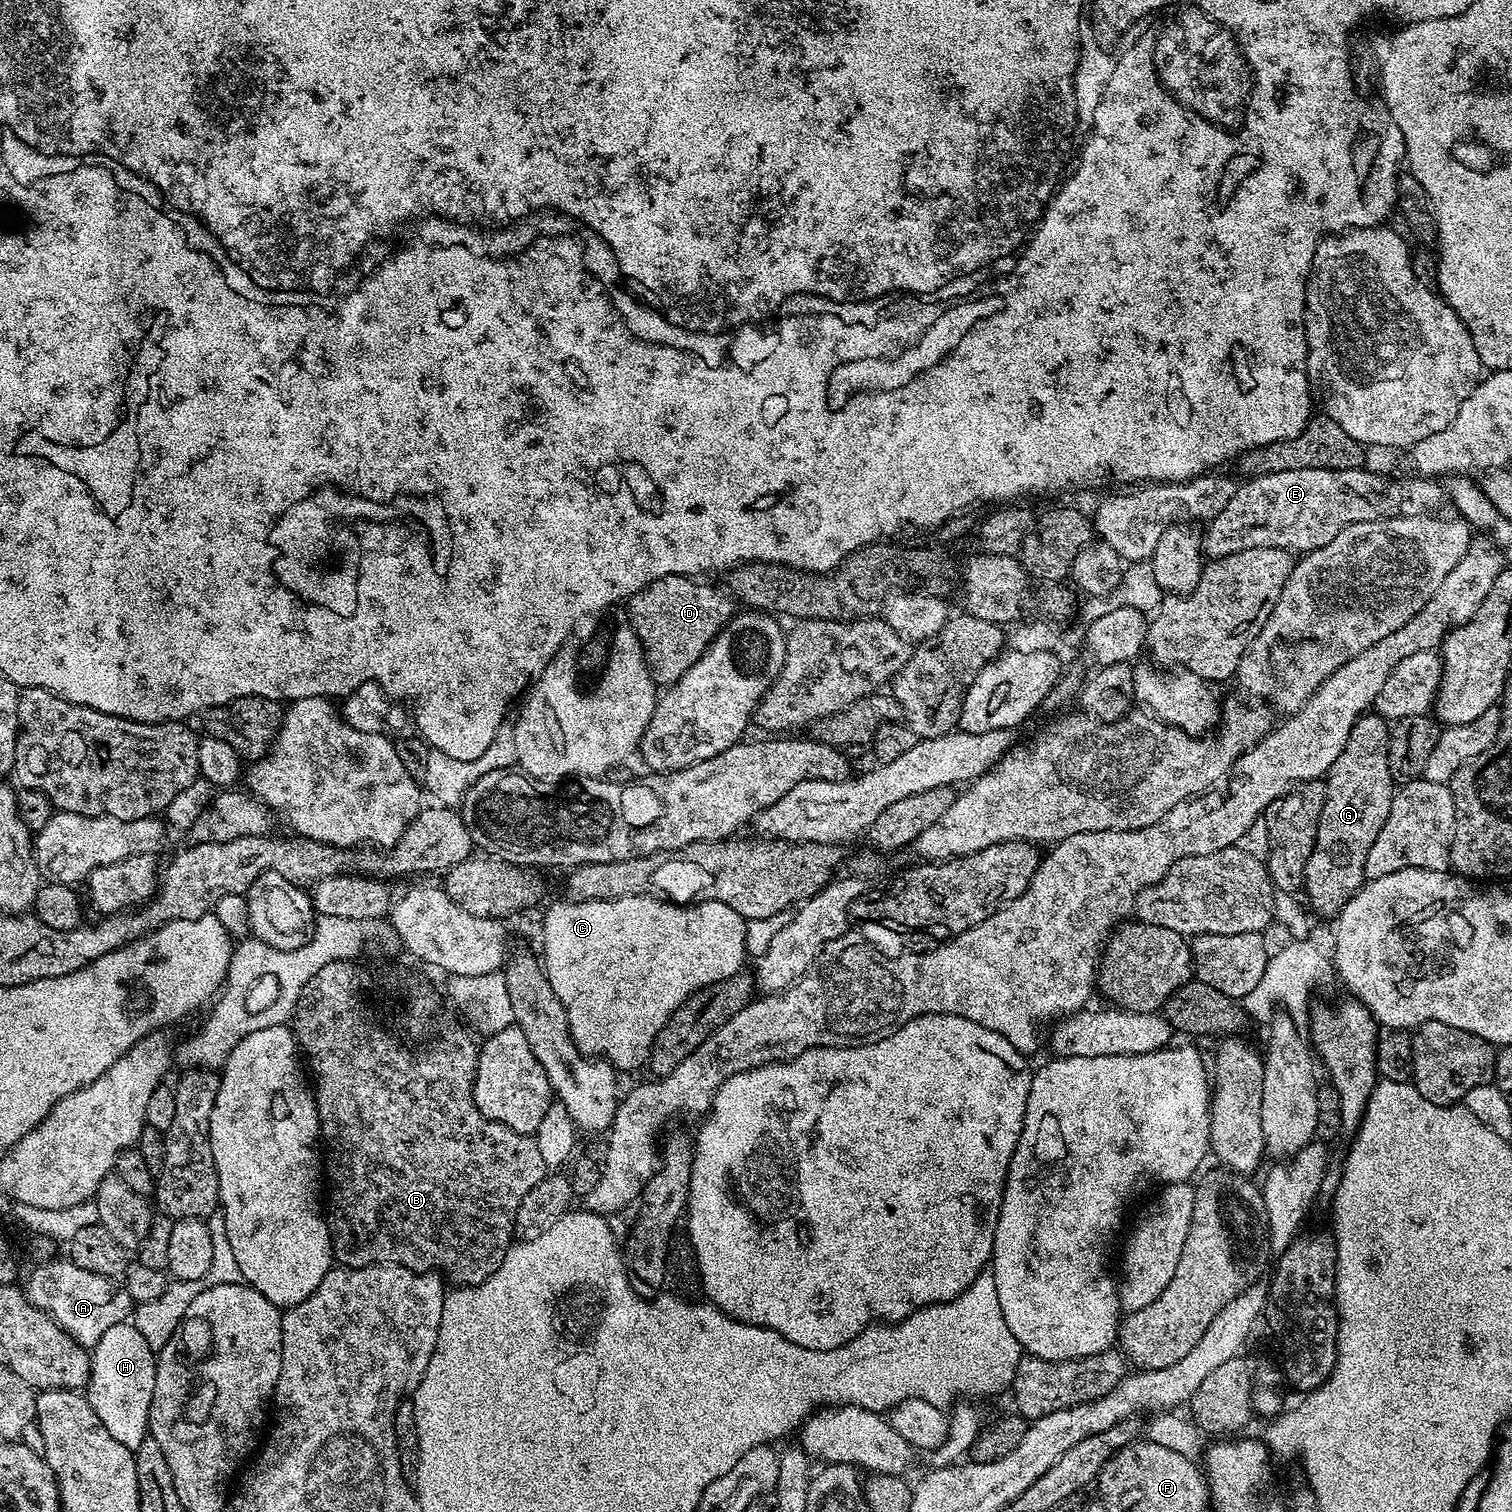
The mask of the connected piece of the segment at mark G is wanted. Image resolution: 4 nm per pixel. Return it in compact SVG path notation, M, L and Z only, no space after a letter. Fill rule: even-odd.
M1365 714L1354 722L1350 730L1350 738L1346 738L1346 746L1342 746L1342 754L1330 766L1323 785L1324 804L1320 807L1318 830L1314 838L1314 850L1310 854L1310 862L1306 862L1302 892L1308 895L1306 904L1320 916L1335 918L1346 906L1346 902L1355 896L1366 883L1366 854L1370 854L1370 846L1374 846L1374 838L1378 838L1378 830L1386 822L1390 814L1390 806L1396 797L1397 781L1390 774L1388 761L1388 734L1390 724L1379 714Z

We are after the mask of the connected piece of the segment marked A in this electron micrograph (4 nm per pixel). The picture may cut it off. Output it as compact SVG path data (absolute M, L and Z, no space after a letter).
M67 1258L38 1265L29 1274L28 1281L22 1284L22 1291L35 1308L51 1316L68 1335L85 1346L95 1346L98 1338L110 1330L110 1326L125 1323L134 1308L130 1293L115 1279L90 1274L90 1270L74 1266Z

